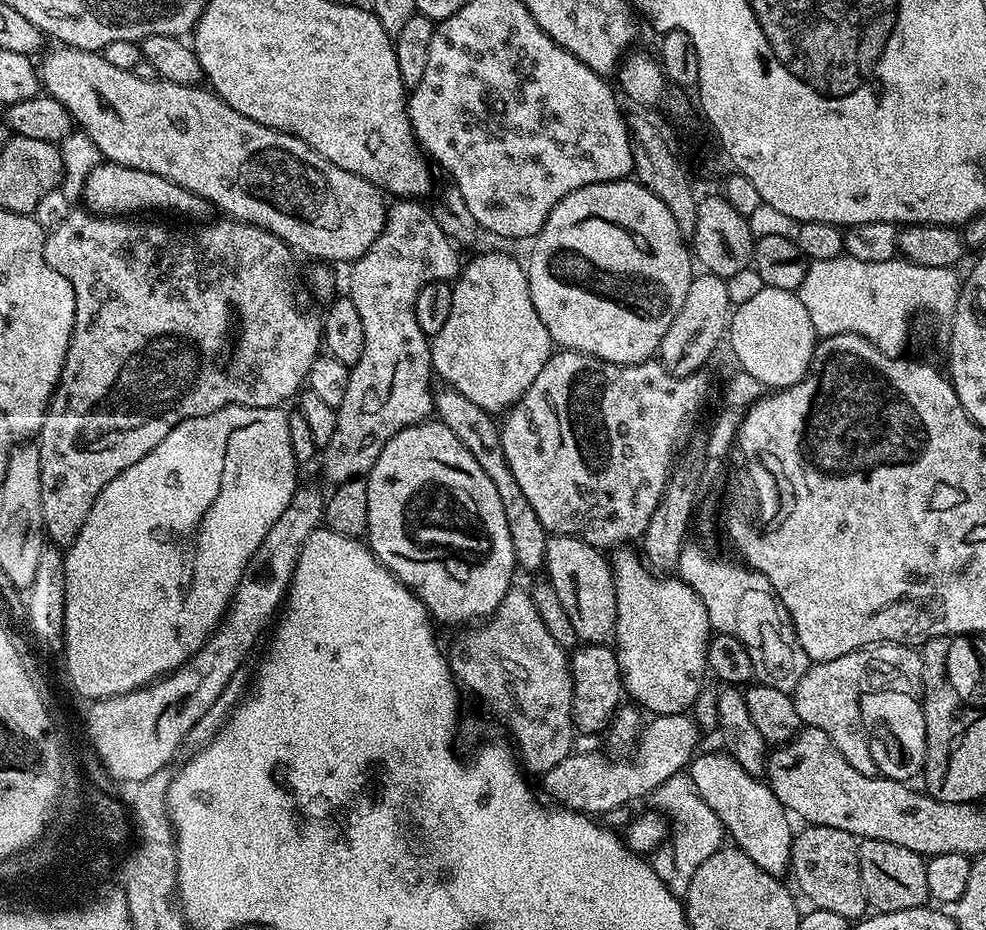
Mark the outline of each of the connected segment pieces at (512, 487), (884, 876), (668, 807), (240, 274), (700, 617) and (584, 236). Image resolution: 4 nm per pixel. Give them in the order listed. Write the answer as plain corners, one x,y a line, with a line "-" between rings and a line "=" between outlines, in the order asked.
440,386
434,392
434,412
440,423
445,424
474,454
474,462
486,470
490,482
494,482
494,490
498,490
498,498
502,498
502,510
506,514
506,526
510,526
510,542
514,542
514,558
521,569
528,572
541,571
546,558
546,542
550,533
538,522
538,514
534,514
530,502
526,502
526,494
514,482
514,474
510,474
510,466
506,462
506,454
502,450
500,425
494,419
493,413
482,410
475,402
470,402
466,394
458,394
458,390
=
861,839
859,846
858,870
862,870
862,886
869,905
876,912
923,908
929,903
925,857
894,842
=
688,774
669,777
651,793
650,800
657,804
653,805
661,813
667,814
673,821
677,820
670,832
672,849
669,852
661,851
655,857
657,860
654,860
654,864
658,878
662,878
664,885
675,896
682,898
686,890
690,890
690,878
694,878
694,870
698,870
698,866
702,866
702,862
706,862
706,858
710,858
710,854
714,854
725,843
724,824
718,818
718,814
714,814
714,810
710,810
706,802
702,802
696,787
692,784
691,775
=
87,210
74,211
69,211
69,216
44,238
46,262
55,272
62,274
66,282
70,282
76,303
74,330
66,350
66,362
38,433
42,486
40,519
44,521
47,539
56,546
67,546
76,541
78,530
82,530
82,522
86,522
86,514
90,514
90,506
94,506
98,494
102,494
106,485
118,478
126,466
142,462
142,458
146,458
146,454
150,454
150,450
154,450
154,446
158,446
158,442
162,442
162,438
166,438
174,426
190,418
214,414
232,404
247,408
278,408
287,405
287,400
292,395
293,399
305,387
310,366
322,352
322,320
318,312
316,316
312,309
313,297
302,283
302,272
300,276
300,268
296,265
297,253
273,232
231,218
220,218
217,224
200,222
197,228
167,228
164,224
155,224
152,218
102,216
=
620,546
611,553
610,563
612,565
612,577
614,578
614,590
616,591
616,601
618,602
618,614
616,615
616,638
614,641
614,651
618,658
620,676
624,680
624,691
636,700
644,700
643,711
652,716
665,716
666,714
687,713
700,697
701,692
705,691
704,676
709,675
708,671
708,642
714,635
713,621
708,619
706,606
702,606
702,598
684,580
672,574
657,574
642,559
639,551
631,552
631,547
=
635,178
587,184
574,190
574,194
566,194
566,198
562,198
562,202
558,202
558,206
550,210
550,218
546,218
544,228
535,236
533,244
536,245
532,248
532,257
526,260
530,298
553,345
569,352
590,354
594,358
602,358
615,364
643,364
659,353
662,338
666,330
670,330
670,322
674,322
678,310
682,310
682,302
686,302
686,290
690,290
694,275
694,257
686,243
686,237
678,230
678,222
674,222
674,214
670,214
666,202
662,202
658,194
646,190
646,186
642,186

